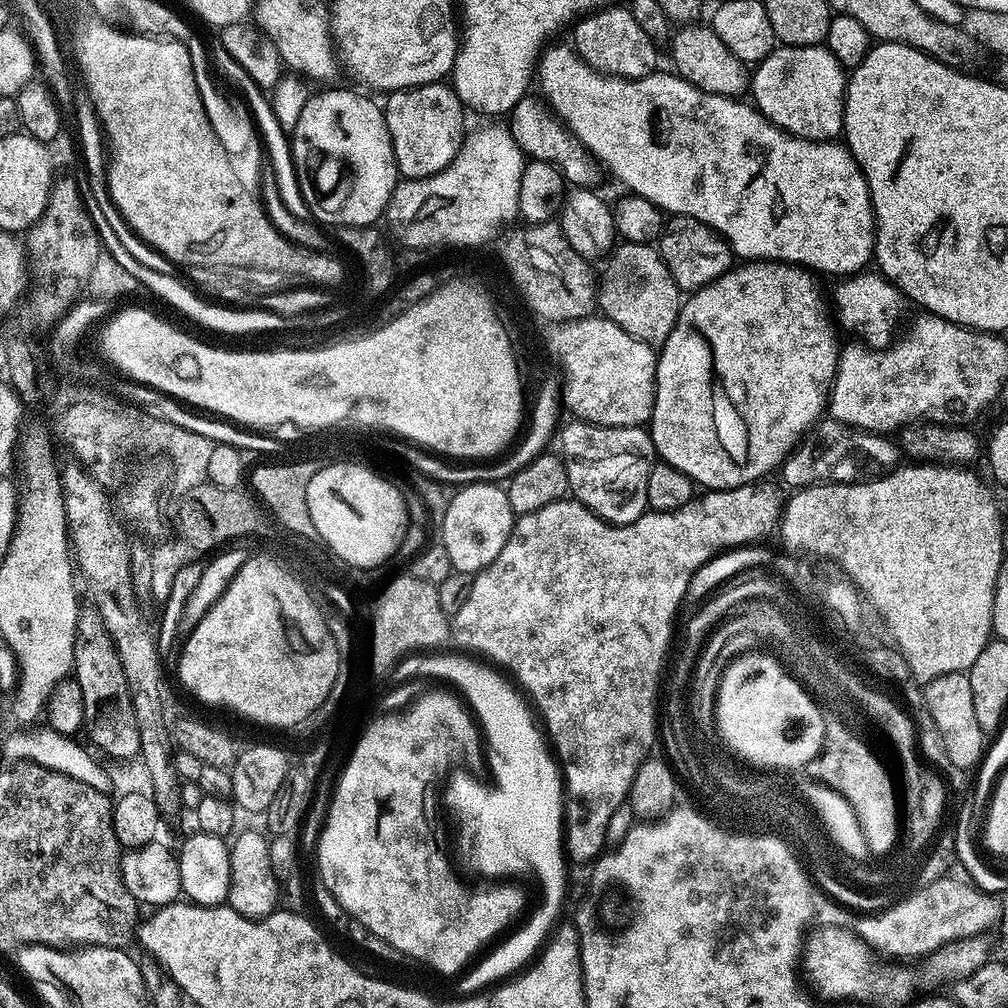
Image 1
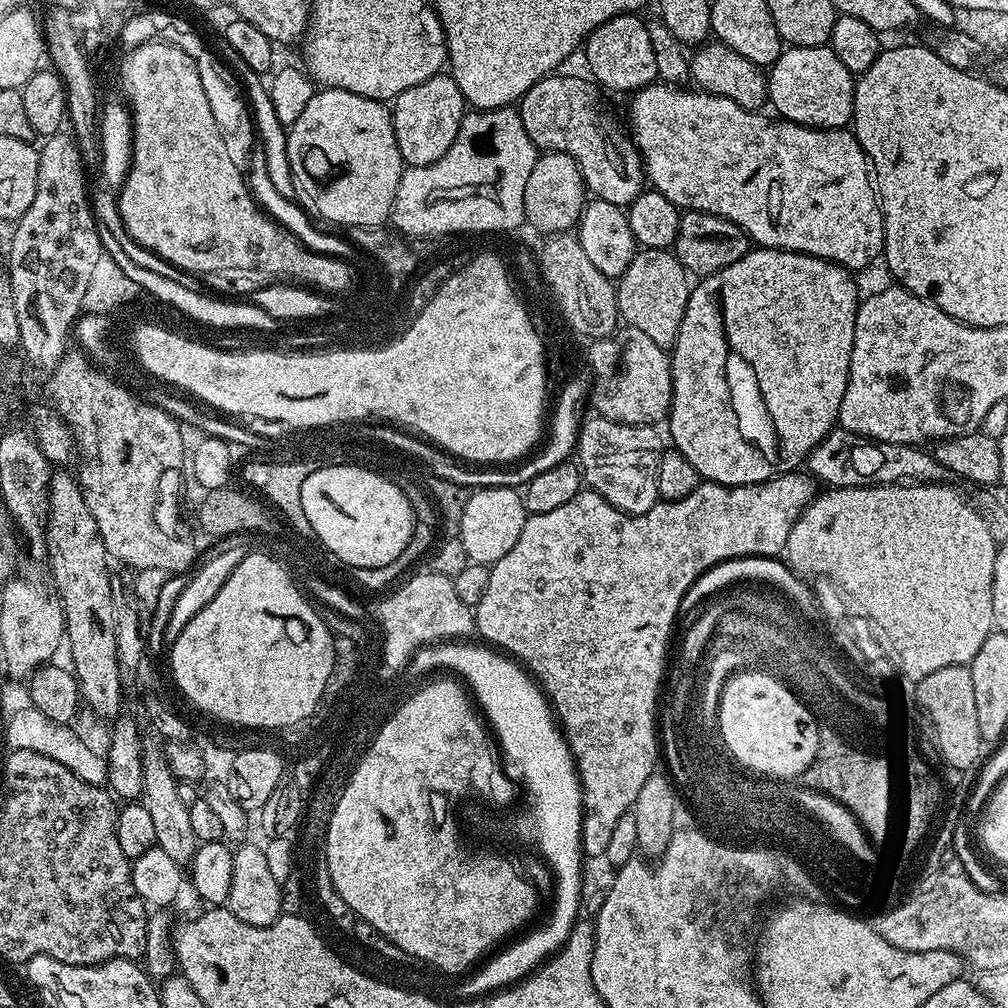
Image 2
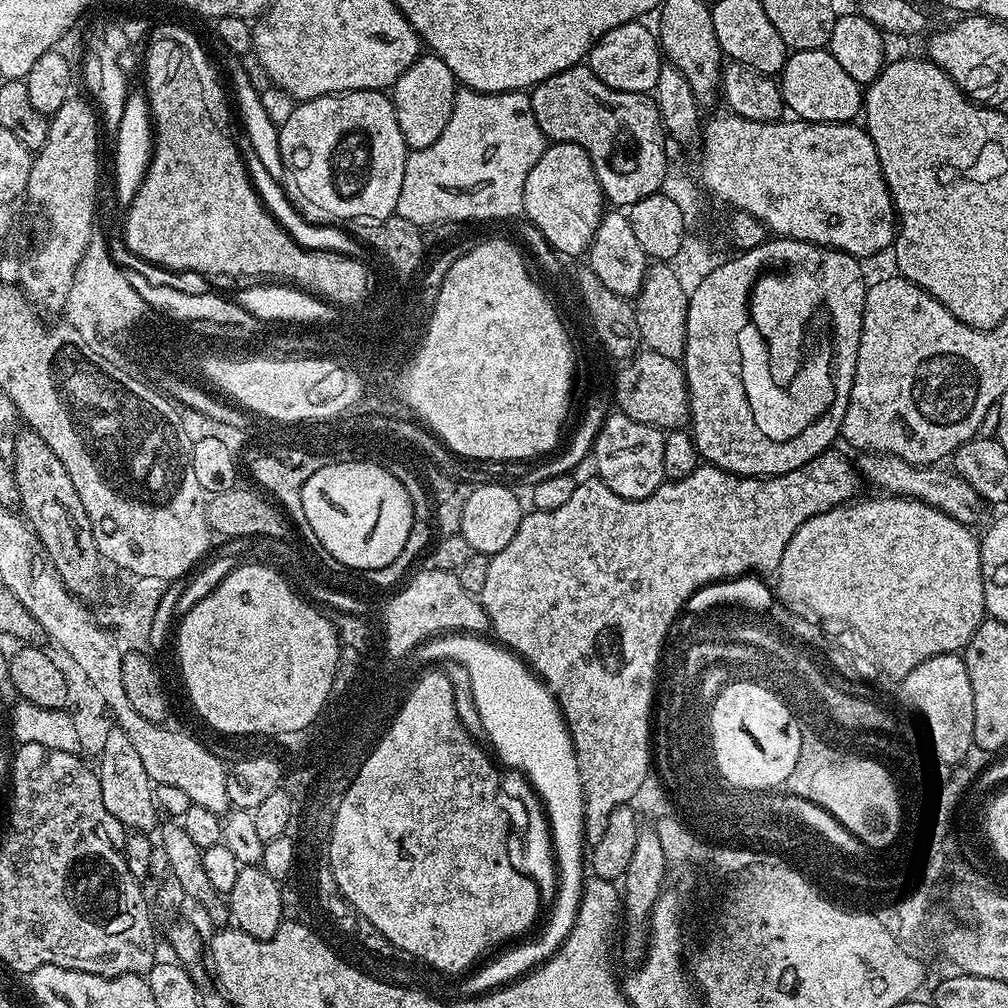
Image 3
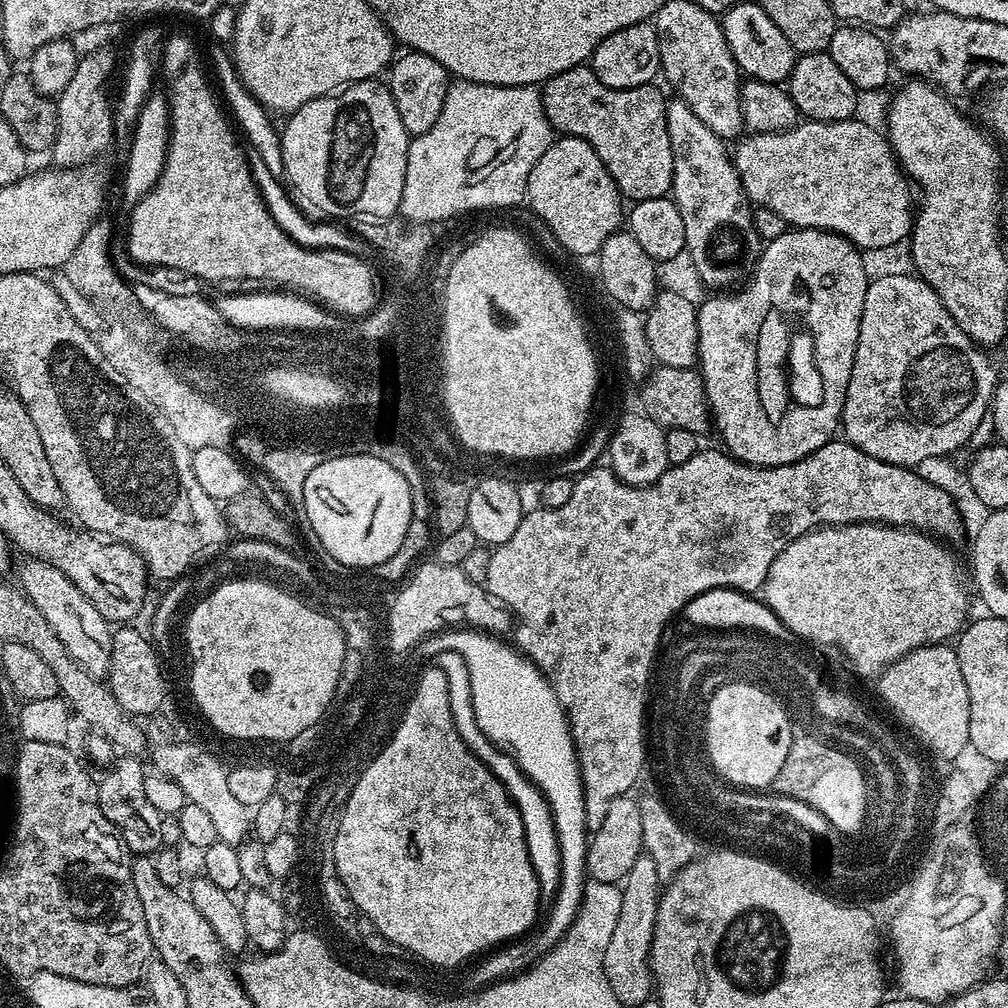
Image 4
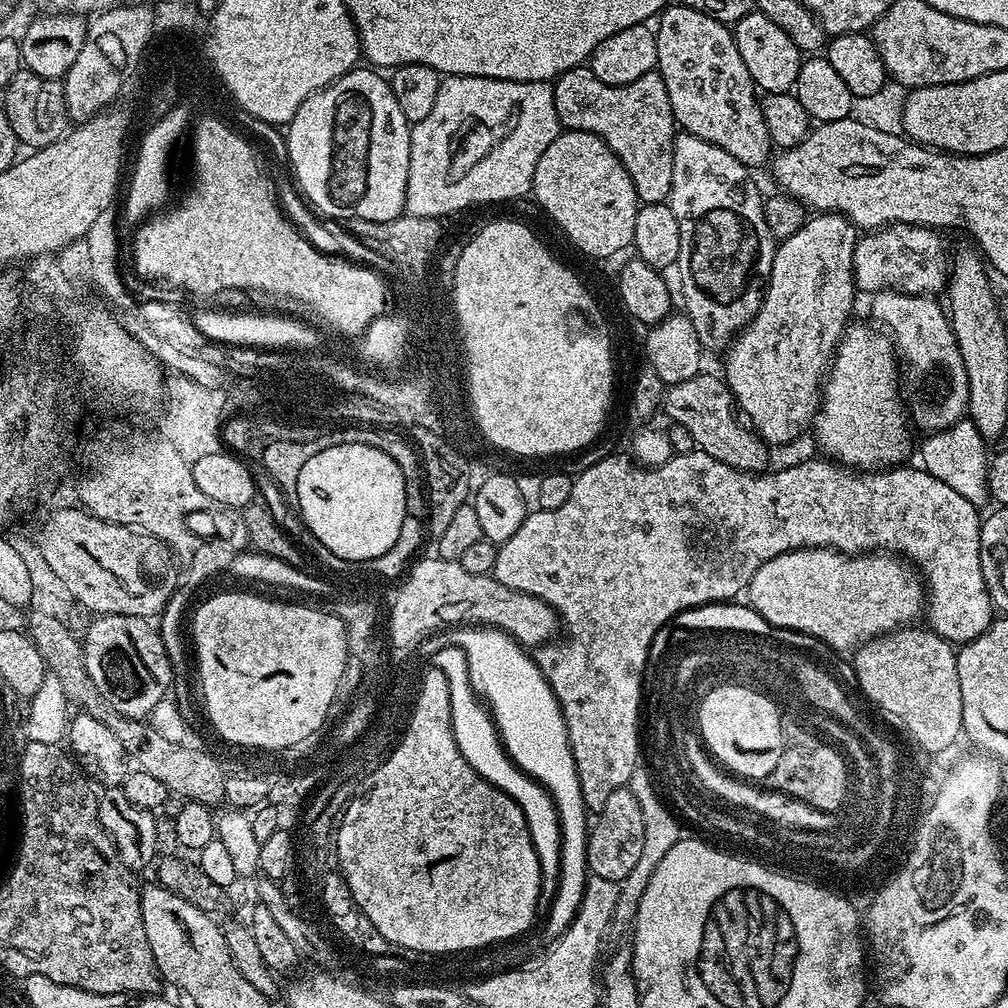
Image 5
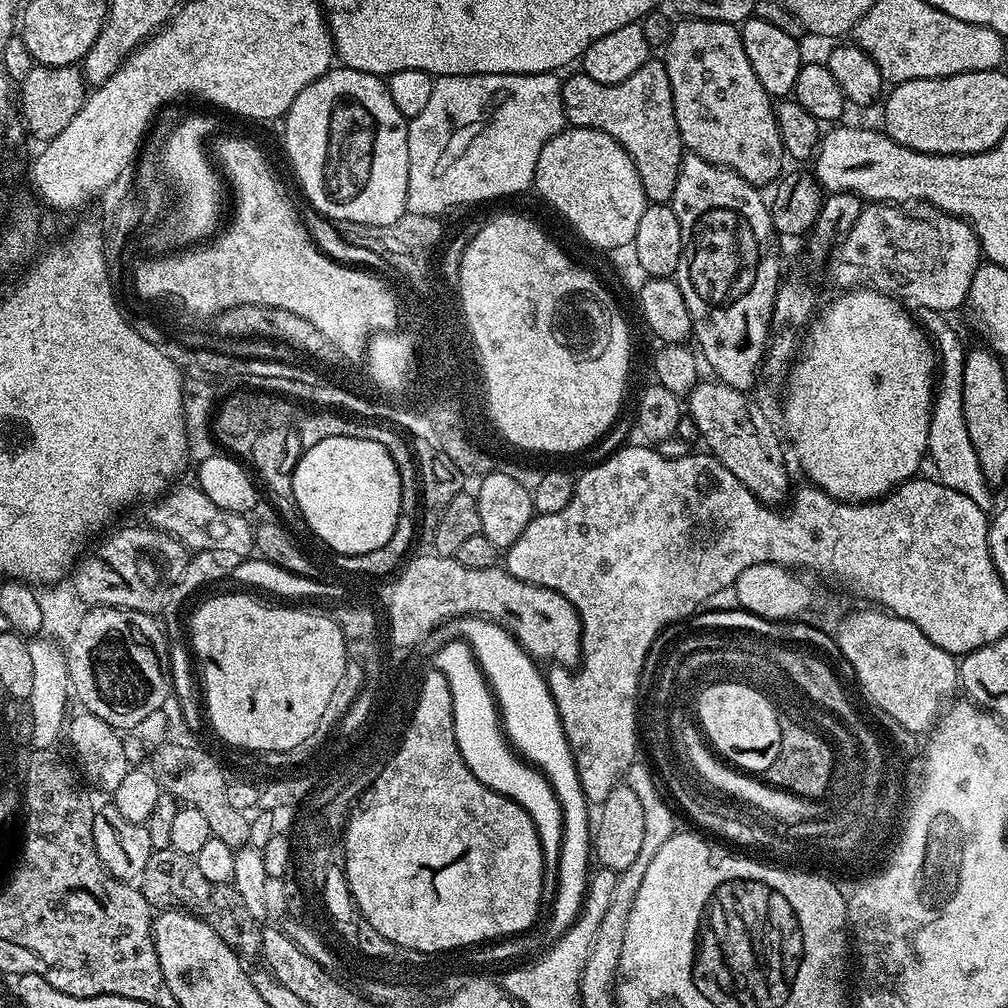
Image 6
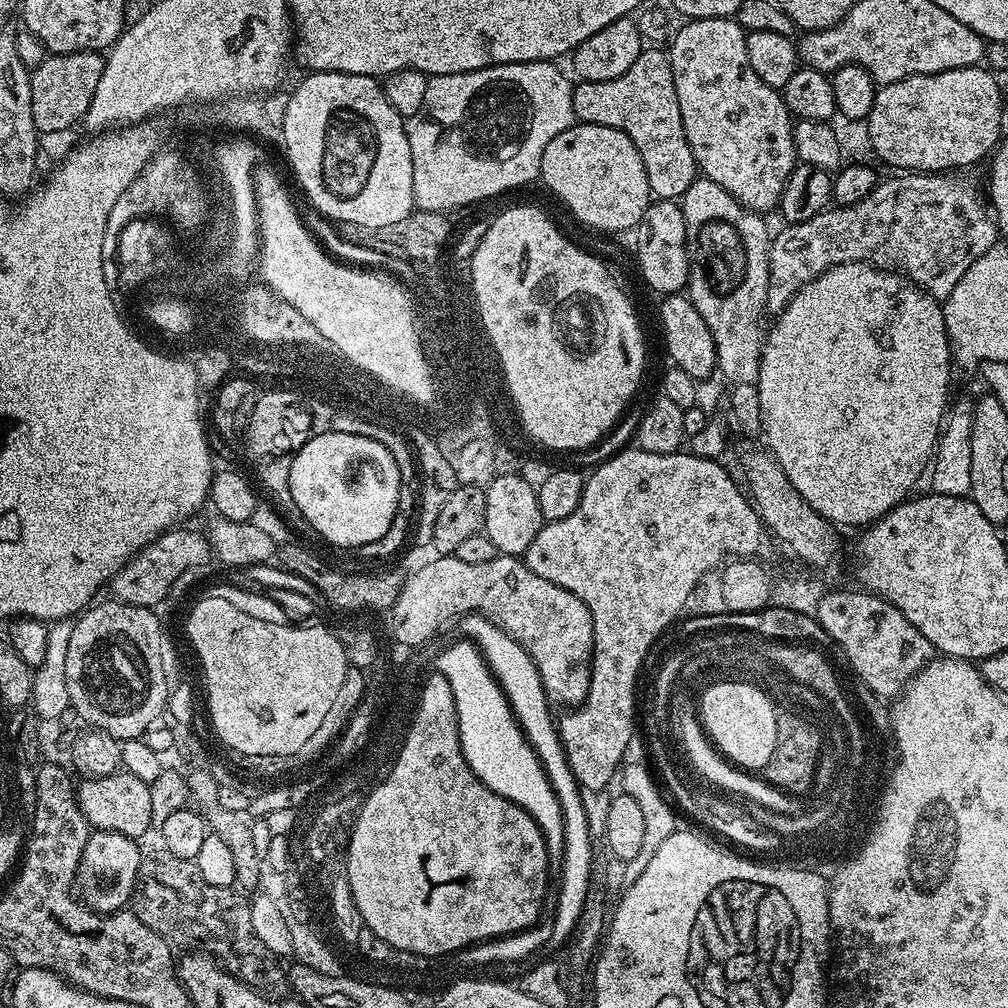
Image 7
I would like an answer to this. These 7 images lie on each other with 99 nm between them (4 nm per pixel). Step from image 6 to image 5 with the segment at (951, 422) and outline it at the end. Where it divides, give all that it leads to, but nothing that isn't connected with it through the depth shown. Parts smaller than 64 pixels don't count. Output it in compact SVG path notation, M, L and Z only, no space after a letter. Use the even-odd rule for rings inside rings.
M970 418L960 420L940 432L924 438L922 446L922 466L932 477L938 478L946 486L951 486L977 508L983 508L991 501L988 484L990 454L986 452L987 441Z

